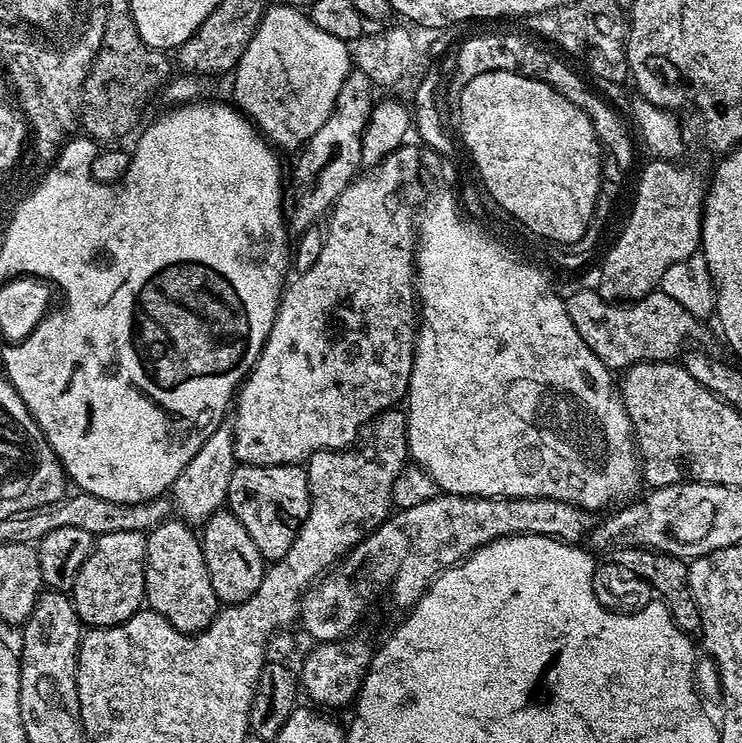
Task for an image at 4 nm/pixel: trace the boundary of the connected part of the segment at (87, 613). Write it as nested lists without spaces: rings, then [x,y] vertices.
[[[115,532],[95,537],[90,558],[78,570],[78,578],[70,593],[72,605],[81,625],[93,628],[113,628],[141,611],[144,599],[143,532]]]

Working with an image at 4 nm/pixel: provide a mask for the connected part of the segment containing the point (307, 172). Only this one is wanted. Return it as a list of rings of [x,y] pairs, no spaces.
[[[357,70],[349,71],[346,82],[342,82],[342,90],[338,90],[338,98],[334,102],[334,110],[326,122],[314,134],[303,148],[299,149],[296,165],[292,168],[292,181],[286,184],[286,203],[284,204],[284,215],[286,217],[286,228],[289,233],[299,234],[313,227],[317,223],[316,216],[323,217],[331,209],[332,205],[340,197],[342,190],[351,183],[353,178],[361,171],[362,165],[362,134],[364,127],[372,113],[372,105],[377,103],[378,87],[366,74]]]

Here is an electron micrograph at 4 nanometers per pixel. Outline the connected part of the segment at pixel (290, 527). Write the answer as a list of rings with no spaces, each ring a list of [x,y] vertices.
[[[246,464],[236,467],[230,478],[226,508],[246,526],[246,534],[254,538],[254,546],[258,546],[265,561],[275,562],[284,557],[300,533],[302,522],[308,517],[308,501],[308,473],[300,464]]]

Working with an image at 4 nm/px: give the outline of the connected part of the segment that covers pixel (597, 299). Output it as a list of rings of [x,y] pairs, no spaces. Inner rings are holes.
[[[595,287],[580,288],[577,292],[567,293],[566,303],[578,334],[582,334],[582,342],[586,342],[586,346],[590,346],[594,354],[598,354],[598,358],[609,370],[617,370],[616,368],[627,370],[634,367],[635,364],[655,360],[675,361],[689,347],[687,344],[691,340],[699,338],[700,328],[702,328],[701,321],[697,320],[694,314],[690,314],[690,310],[682,310],[682,306],[674,302],[674,298],[670,298],[665,292],[659,290],[648,292],[641,300],[613,302],[603,300]]]

